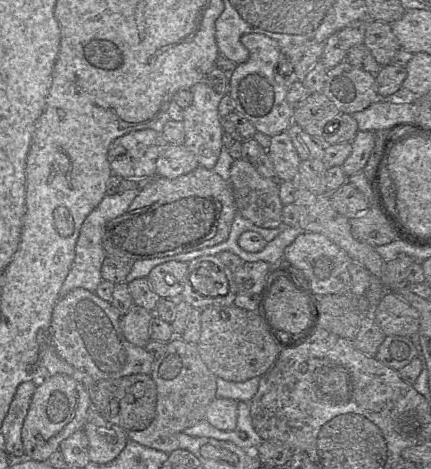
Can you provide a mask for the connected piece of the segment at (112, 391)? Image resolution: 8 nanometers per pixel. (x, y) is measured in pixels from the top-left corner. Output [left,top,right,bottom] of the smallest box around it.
[88,374,157,431]

